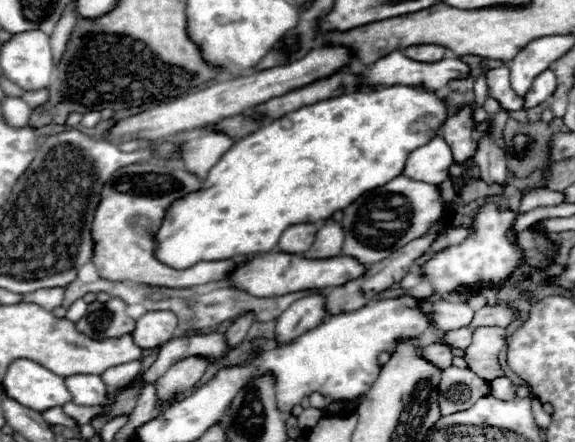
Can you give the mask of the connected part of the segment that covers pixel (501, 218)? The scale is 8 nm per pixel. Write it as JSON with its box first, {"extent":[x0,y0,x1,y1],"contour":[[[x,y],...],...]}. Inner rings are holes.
{"extent":[422,204,524,296],"contour":[[[494,204],[480,208],[472,216],[474,234],[468,240],[464,240],[460,246],[452,246],[452,248],[438,252],[422,268],[422,272],[432,280],[434,290],[446,296],[446,294],[456,292],[458,288],[468,288],[470,284],[474,284],[478,280],[490,280],[490,282],[502,284],[502,280],[508,278],[508,274],[514,272],[518,268],[518,264],[524,260],[522,250],[514,244],[514,238],[510,240],[510,236],[508,236],[508,230],[514,224],[514,220],[516,220],[514,212],[510,212],[510,210],[500,212]]]}

